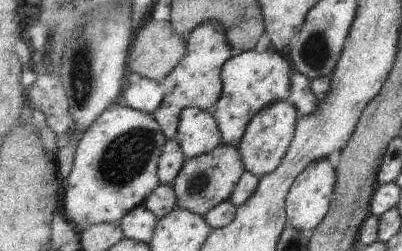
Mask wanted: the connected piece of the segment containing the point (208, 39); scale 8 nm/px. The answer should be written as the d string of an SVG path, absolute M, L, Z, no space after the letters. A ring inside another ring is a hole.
M207 21L194 28L186 42L186 56L174 68L174 72L162 80L165 91L164 101L153 114L162 126L167 140L178 137L178 128L182 110L189 107L199 107L203 110L213 111L220 101L223 92L222 70L227 61L236 57L240 50L233 50L228 43L224 26L217 21Z

